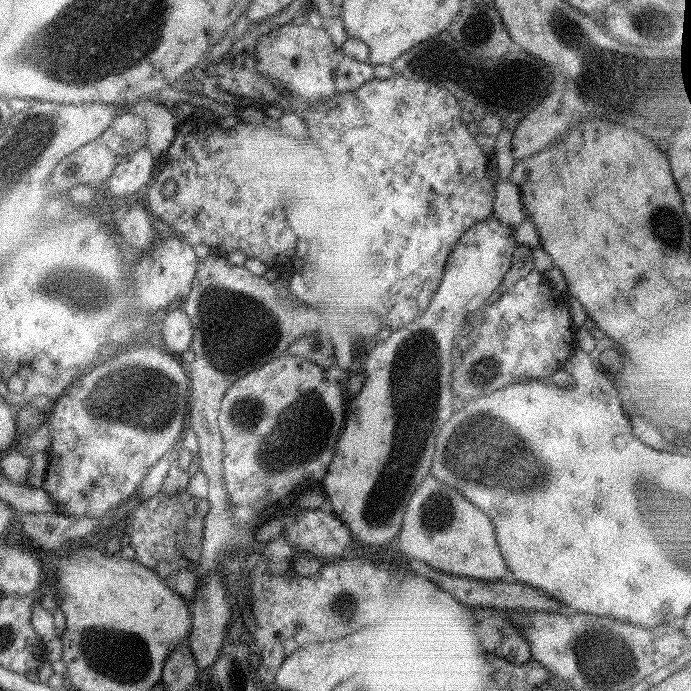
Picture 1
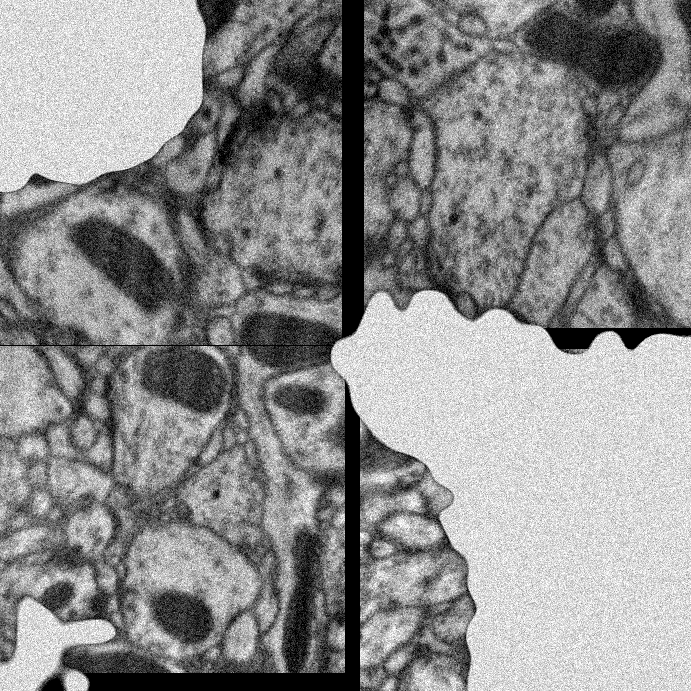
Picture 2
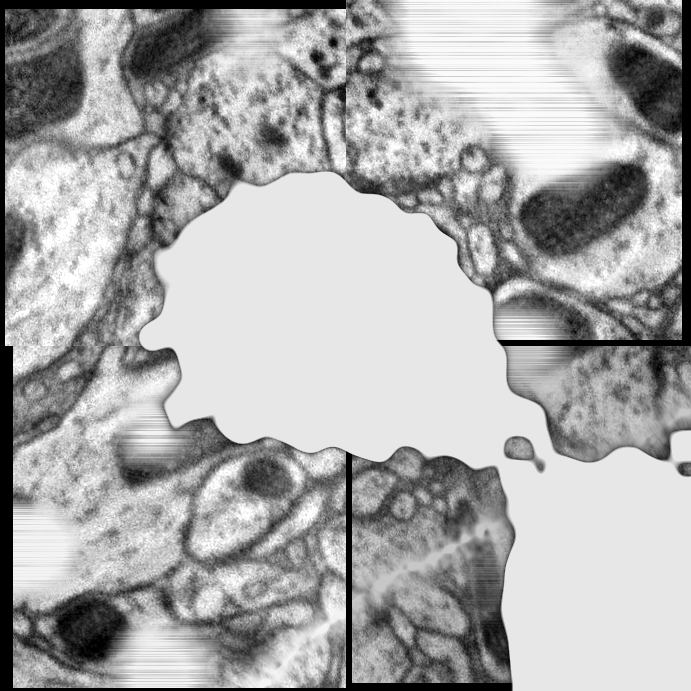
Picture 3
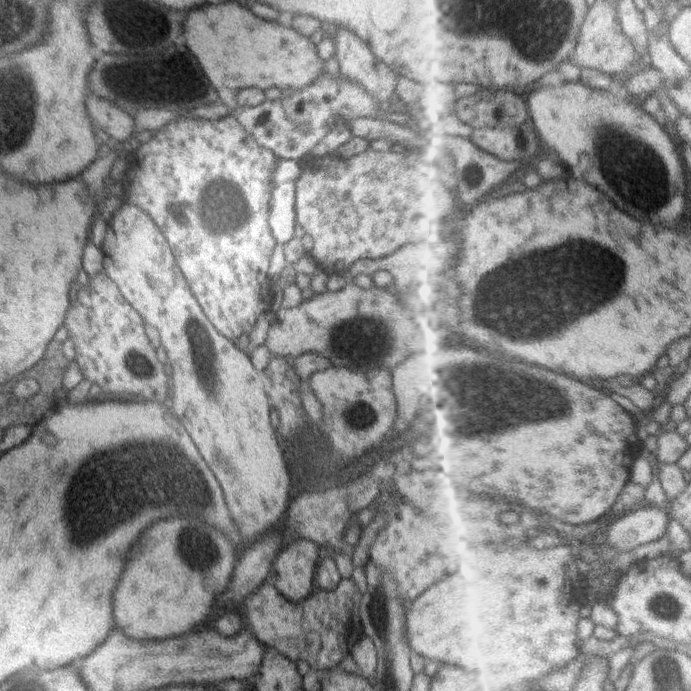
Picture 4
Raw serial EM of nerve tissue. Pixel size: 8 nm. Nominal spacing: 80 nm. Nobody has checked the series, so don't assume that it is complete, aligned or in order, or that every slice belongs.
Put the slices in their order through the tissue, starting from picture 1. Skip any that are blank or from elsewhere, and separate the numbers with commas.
1, 2, 3, 4

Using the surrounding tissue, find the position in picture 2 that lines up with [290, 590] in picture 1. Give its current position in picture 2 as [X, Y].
[364, 570]

